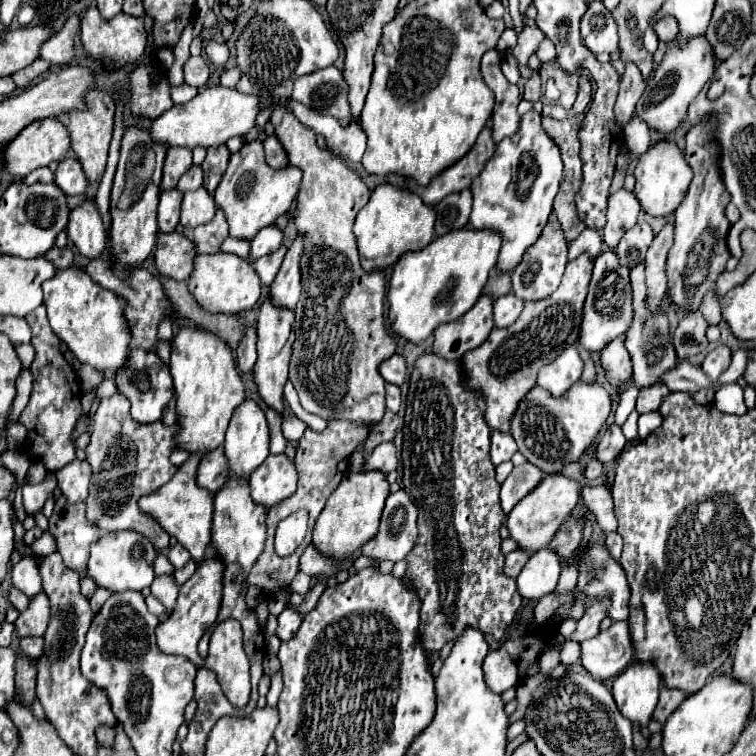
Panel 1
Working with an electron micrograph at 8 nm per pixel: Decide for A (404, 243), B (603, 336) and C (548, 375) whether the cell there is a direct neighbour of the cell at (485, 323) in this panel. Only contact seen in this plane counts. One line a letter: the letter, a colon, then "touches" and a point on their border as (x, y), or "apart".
A: apart
B: apart
C: apart

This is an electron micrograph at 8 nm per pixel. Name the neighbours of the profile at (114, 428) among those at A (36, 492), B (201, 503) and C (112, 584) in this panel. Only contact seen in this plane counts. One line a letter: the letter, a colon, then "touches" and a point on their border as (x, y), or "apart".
A: apart
B: touches (149, 515)
C: touches (138, 533)

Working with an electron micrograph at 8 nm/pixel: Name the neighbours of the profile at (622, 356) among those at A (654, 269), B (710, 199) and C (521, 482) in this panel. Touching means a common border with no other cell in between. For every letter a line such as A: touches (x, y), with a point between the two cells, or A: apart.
A: apart
B: apart
C: apart

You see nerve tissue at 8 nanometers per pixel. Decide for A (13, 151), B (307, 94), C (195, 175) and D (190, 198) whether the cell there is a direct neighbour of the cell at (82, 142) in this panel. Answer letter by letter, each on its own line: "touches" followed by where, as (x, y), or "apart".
A: touches (66, 129)
B: apart
C: apart
D: apart

